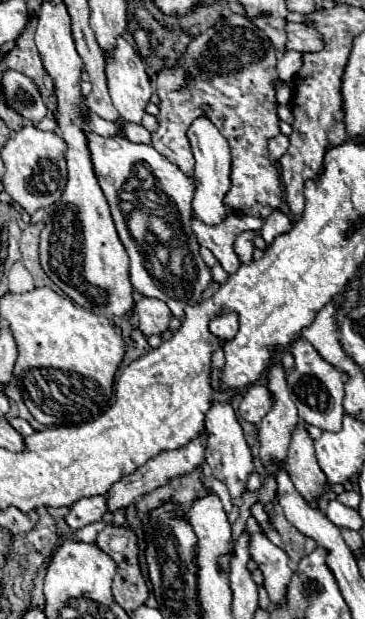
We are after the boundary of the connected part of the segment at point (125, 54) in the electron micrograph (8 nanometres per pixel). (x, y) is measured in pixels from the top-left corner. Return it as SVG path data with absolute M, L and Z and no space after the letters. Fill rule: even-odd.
M123 37L117 39L117 47L113 53L105 53L105 61L107 61L105 73L107 73L107 83L109 83L109 95L113 99L115 109L119 111L123 121L141 125L141 119L145 115L145 107L149 105L151 93L153 93L145 63L141 61L141 57L135 53L135 49Z

